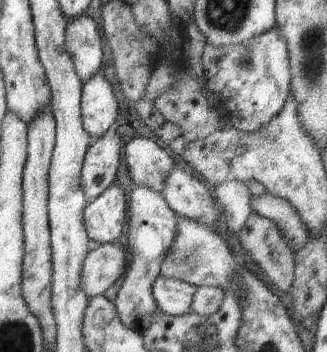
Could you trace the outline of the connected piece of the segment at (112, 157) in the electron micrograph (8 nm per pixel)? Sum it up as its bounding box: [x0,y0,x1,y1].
[81,128,124,202]

